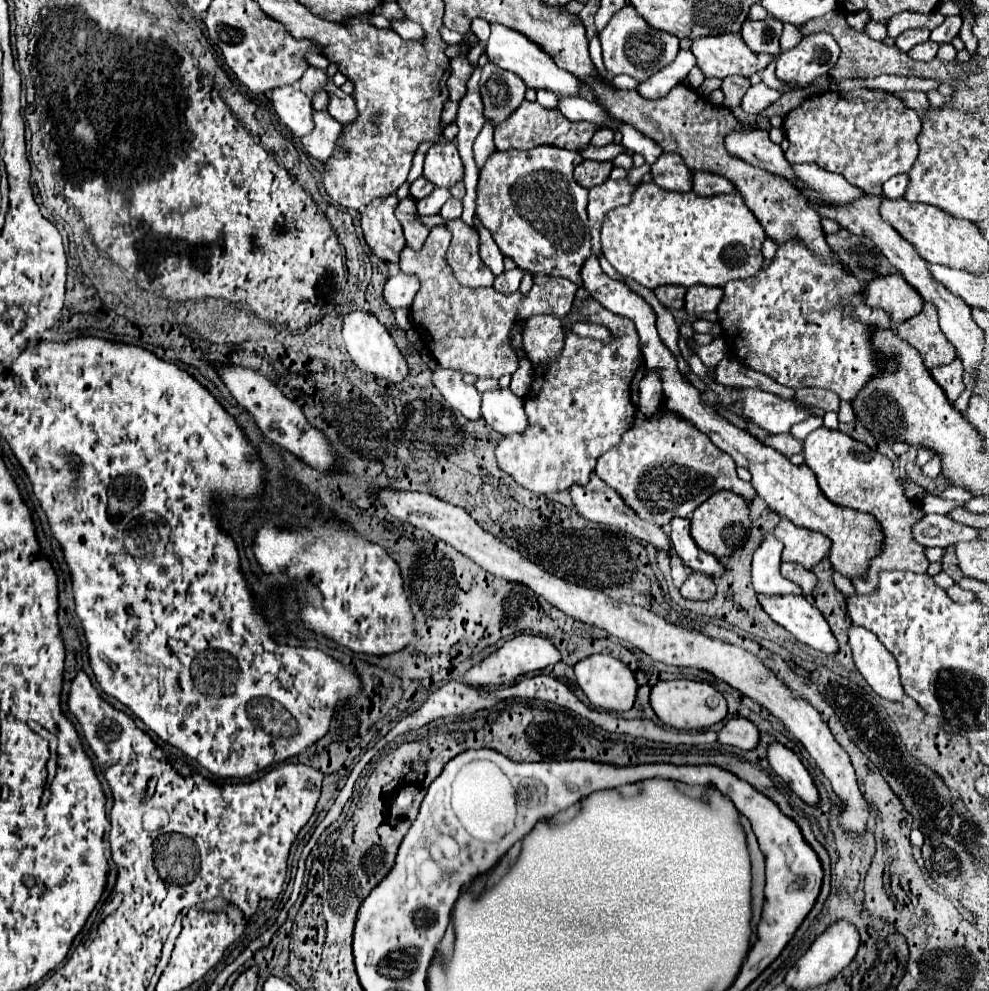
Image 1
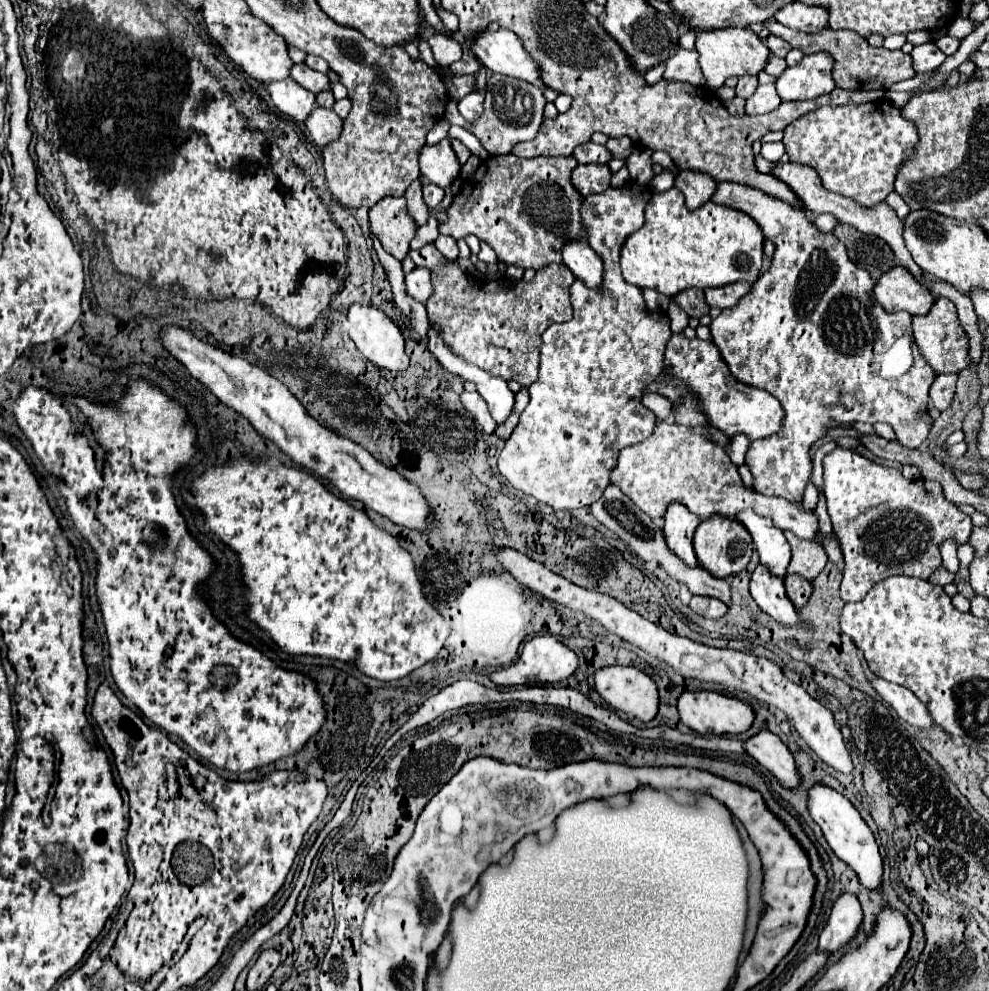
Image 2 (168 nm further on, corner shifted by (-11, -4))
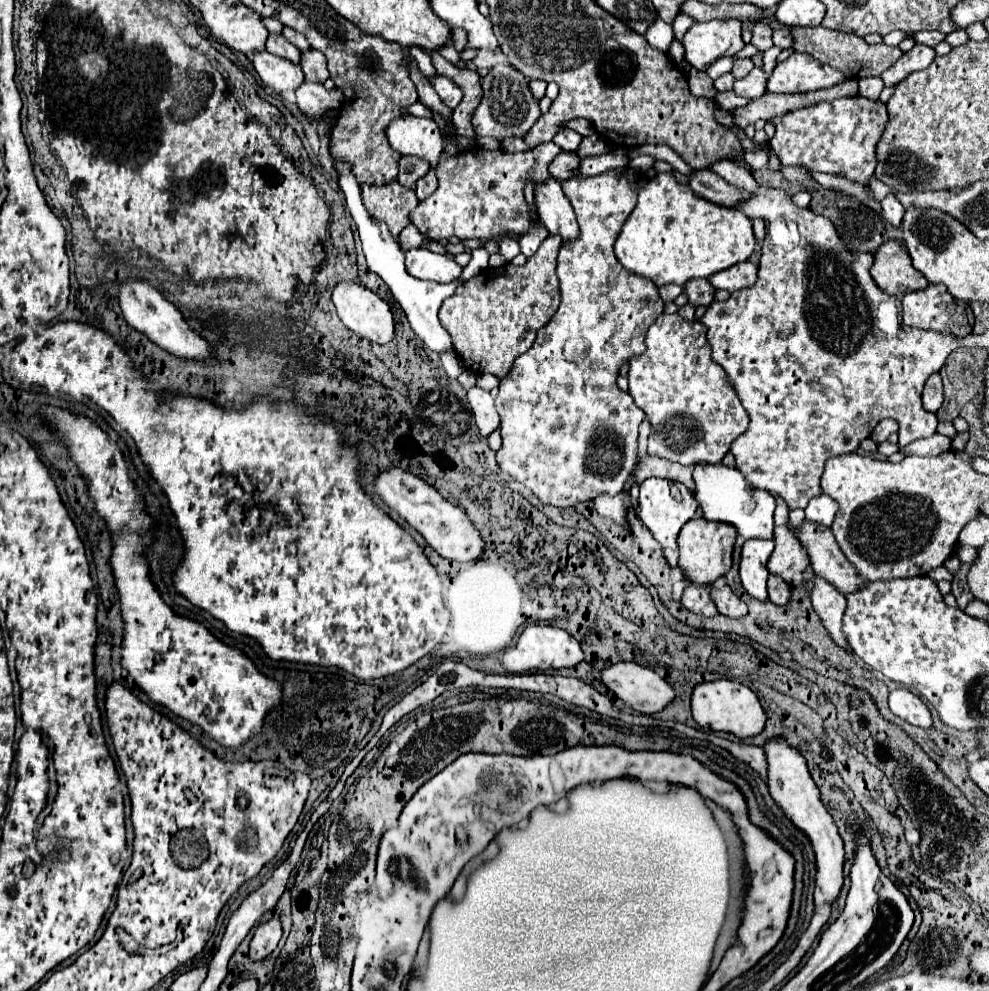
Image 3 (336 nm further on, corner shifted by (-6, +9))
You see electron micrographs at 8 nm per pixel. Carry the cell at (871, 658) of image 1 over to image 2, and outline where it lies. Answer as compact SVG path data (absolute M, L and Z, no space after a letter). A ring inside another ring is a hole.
M874 675L871 684L882 700L888 703L890 707L894 707L896 713L900 715L900 719L904 719L906 723L922 727L922 729L930 727L934 723L928 709L924 709L924 705L906 687L882 680L876 675Z

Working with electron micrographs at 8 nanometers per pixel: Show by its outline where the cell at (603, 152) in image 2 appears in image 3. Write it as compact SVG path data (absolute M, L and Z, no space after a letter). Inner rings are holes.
M563 128L559 130L555 136L553 136L553 142L565 150L565 152L575 152L579 142L581 142L581 136L575 132L575 130L569 130L569 128Z

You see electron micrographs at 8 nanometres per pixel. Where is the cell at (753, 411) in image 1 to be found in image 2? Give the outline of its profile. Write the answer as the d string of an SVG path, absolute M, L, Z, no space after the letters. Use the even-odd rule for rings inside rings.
M682 333L672 335L664 353L662 377L664 373L670 373L672 377L676 377L678 383L668 383L660 387L658 393L668 397L674 403L680 397L682 389L690 387L694 393L700 395L702 407L710 423L722 429L728 437L734 437L734 433L740 431L740 433L746 433L750 441L756 441L780 431L780 425L784 421L784 409L780 401L764 389L736 381L714 343L702 341L702 339L686 339Z

